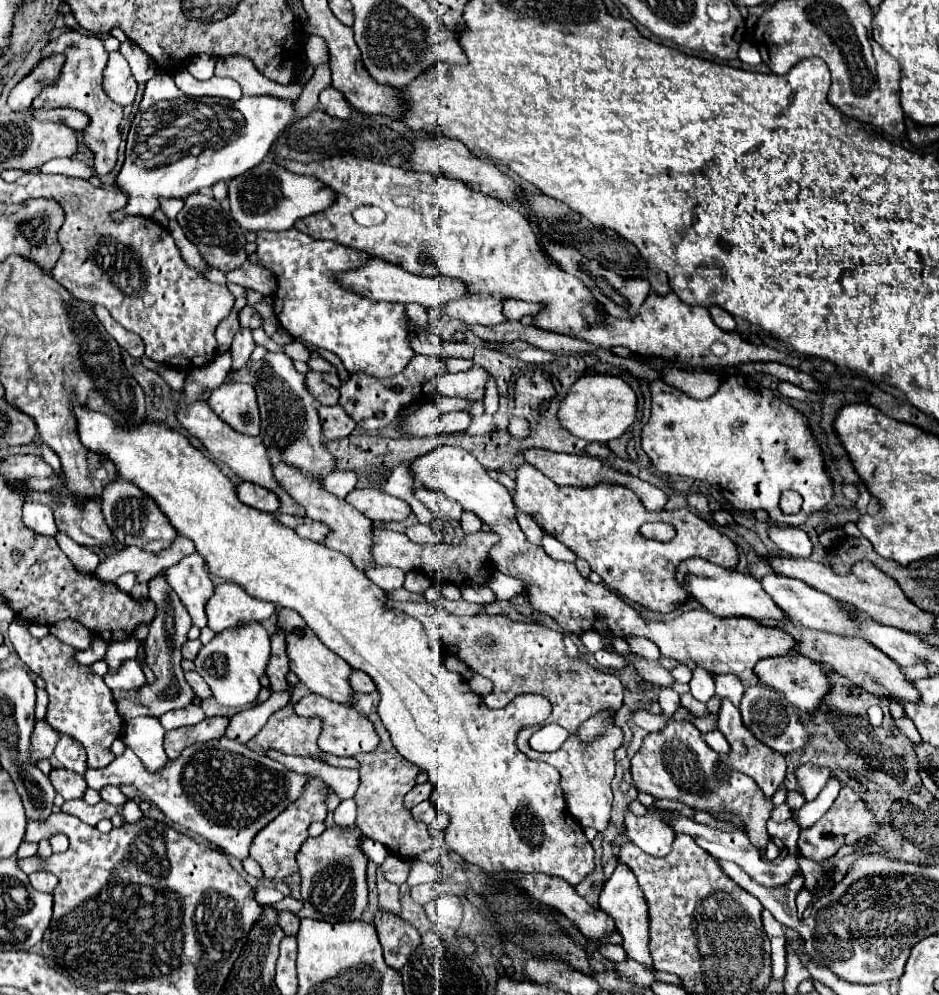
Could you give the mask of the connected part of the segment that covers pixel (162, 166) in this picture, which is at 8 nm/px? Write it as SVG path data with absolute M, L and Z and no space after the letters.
M163 73L149 79L145 83L145 93L127 137L125 163L117 177L117 185L129 197L129 205L125 207L127 213L151 217L159 207L157 197L187 197L189 193L195 193L203 187L213 187L221 179L229 181L243 175L263 161L279 133L295 121L295 115L295 101L281 97L257 95L241 97L239 101L221 97L189 97L175 85L171 75Z

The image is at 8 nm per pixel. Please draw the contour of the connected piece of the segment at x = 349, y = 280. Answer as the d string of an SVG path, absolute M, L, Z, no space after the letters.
M373 259L369 261L369 265L365 265L365 269L357 269L353 273L341 273L341 283L347 289L353 289L355 293L361 293L373 301L399 301L399 303L419 303L427 309L431 307L443 307L449 301L455 299L467 299L469 297L469 289L465 287L465 283L461 279L455 277L445 277L445 275L437 275L437 277L421 277L421 275L413 275L409 271L405 271L399 265L387 263L383 259Z

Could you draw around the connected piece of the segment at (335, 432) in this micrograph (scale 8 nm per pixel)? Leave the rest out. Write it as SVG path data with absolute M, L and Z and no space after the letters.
M341 405L333 407L319 407L319 419L323 425L323 435L327 439L341 439L351 435L351 431L357 427L357 423L345 413Z

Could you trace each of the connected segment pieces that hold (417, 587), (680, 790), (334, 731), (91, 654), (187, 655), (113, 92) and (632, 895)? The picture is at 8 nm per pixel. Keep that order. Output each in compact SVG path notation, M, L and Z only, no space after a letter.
M411 571L411 573L407 573L407 577L405 577L405 585L403 585L403 587L405 587L407 591L425 593L429 585L431 585L431 579L429 579L429 577L425 577L425 575L421 575L421 573Z
M669 719L661 731L649 733L643 739L641 749L631 759L631 775L639 791L651 793L655 799L681 801L697 811L729 811L739 815L747 825L747 835L753 845L763 847L769 841L765 823L773 809L771 801L761 797L761 789L749 781L749 777L729 777L725 785L713 781L713 765L717 765L717 753L705 745L699 729L691 721Z
M307 695L303 697L299 703L295 703L295 711L298 715L306 717L319 717L321 719L321 735L319 735L319 747L325 753L331 755L341 755L341 757L353 757L357 753L367 753L373 751L375 745L379 743L379 737L373 729L373 723L363 717L361 713L357 713L353 707L349 705L341 705L337 701L325 699L321 695Z
M95 635L93 641L91 641L91 645L89 645L89 649L79 651L77 661L85 663L85 665L93 665L93 663L97 663L97 661L103 661L103 659L105 659L105 651L107 651L107 647L109 647L109 643Z
M197 639L197 641L185 641L183 643L183 649L181 649L181 653L183 653L183 659L195 659L197 657L197 653L199 653L199 649L201 649L201 641Z
M119 51L109 53L109 61L103 71L103 89L121 107L131 105L135 99L137 81L133 81L129 65Z
M617 863L617 869L615 873L611 875L609 881L605 881L605 887L599 895L599 907L609 913L611 917L615 917L615 925L617 925L617 931L623 935L623 949L627 953L629 959L635 959L643 965L649 965L649 969L653 969L653 961L651 961L651 955L649 955L649 949L647 949L647 943L649 943L649 935L647 935L647 903L645 903L645 897L637 885L637 879L635 875L631 873L631 869L625 865L625 863Z

